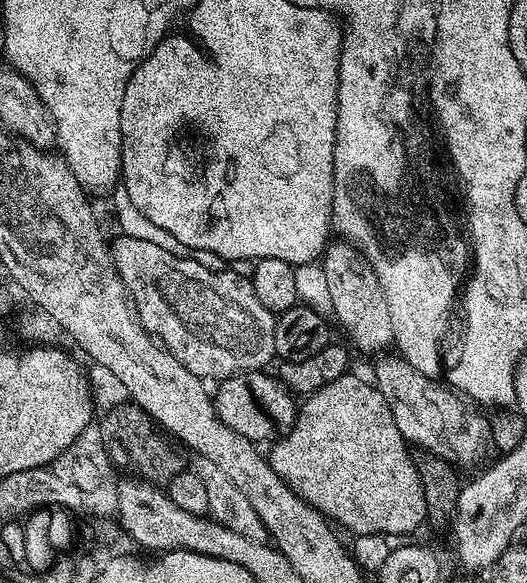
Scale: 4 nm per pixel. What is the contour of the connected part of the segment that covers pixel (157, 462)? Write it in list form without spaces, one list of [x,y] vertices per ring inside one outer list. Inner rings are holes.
[[[131,400],[124,401],[111,407],[101,418],[101,446],[105,449],[106,456],[117,466],[130,466],[134,475],[154,486],[168,487],[169,481],[186,469],[186,455],[181,455],[172,446],[174,443],[162,433],[147,411]]]

